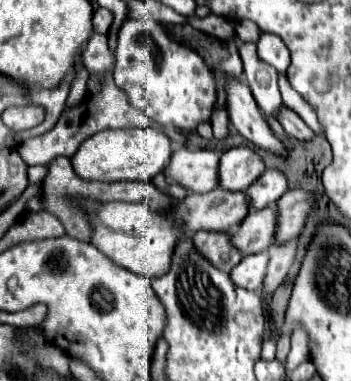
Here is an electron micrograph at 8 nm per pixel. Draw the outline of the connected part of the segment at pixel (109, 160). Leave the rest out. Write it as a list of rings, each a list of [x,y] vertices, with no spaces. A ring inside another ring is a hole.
[[[116,129],[116,131],[100,131],[84,141],[76,155],[72,157],[72,165],[82,179],[98,179],[98,181],[152,181],[154,175],[162,173],[172,157],[172,143],[168,135],[160,129]]]

